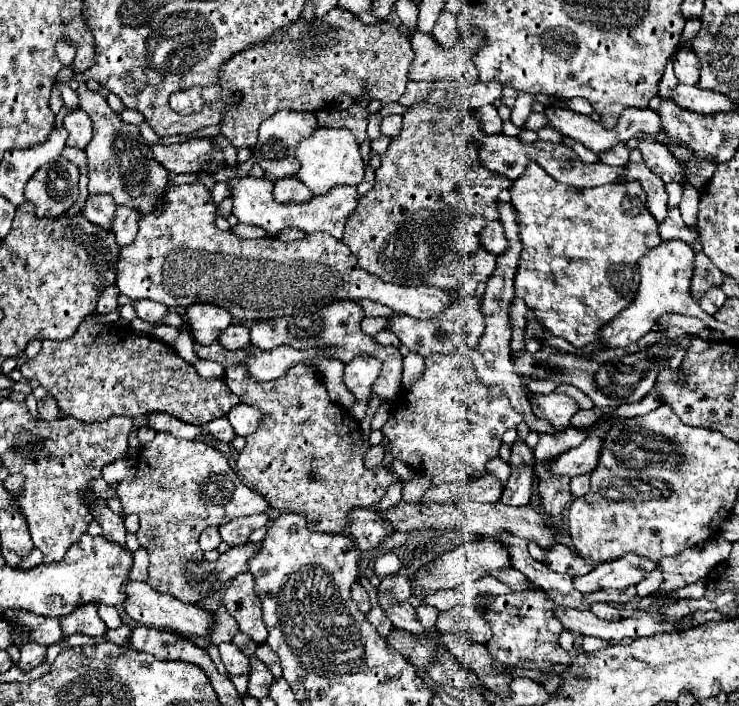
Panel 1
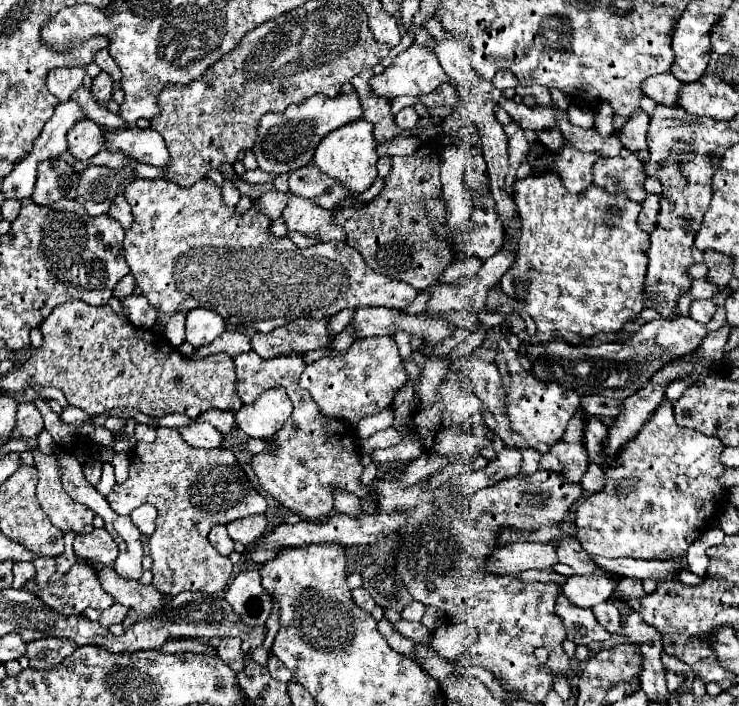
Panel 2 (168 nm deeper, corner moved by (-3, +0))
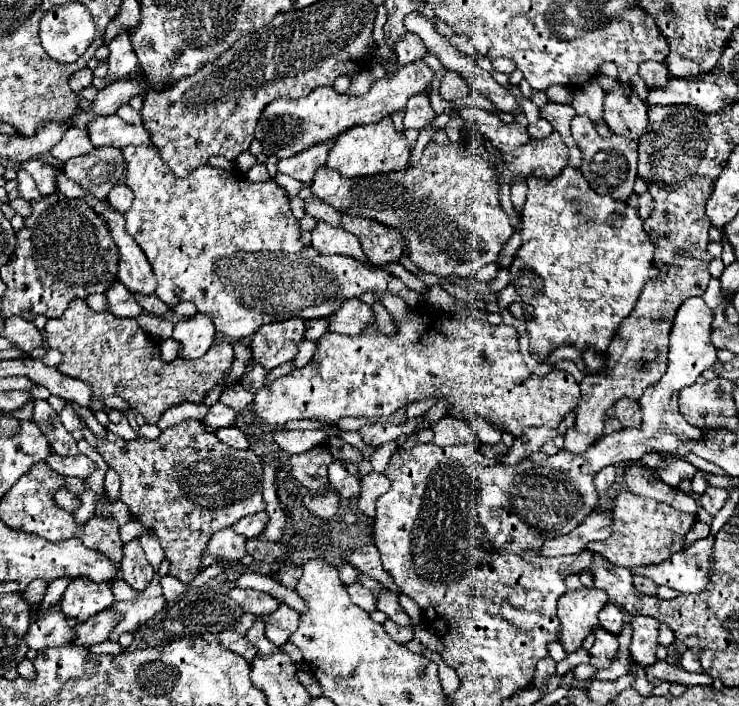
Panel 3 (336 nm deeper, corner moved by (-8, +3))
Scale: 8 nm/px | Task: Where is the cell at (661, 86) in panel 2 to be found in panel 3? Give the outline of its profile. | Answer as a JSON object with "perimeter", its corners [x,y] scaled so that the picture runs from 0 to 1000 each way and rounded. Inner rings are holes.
{"perimeter":[[[869,88],[866,96],[863,96],[863,105],[869,108],[869,113],[877,119],[877,122],[901,122],[907,105],[904,99],[899,96],[899,91],[893,88]]]}

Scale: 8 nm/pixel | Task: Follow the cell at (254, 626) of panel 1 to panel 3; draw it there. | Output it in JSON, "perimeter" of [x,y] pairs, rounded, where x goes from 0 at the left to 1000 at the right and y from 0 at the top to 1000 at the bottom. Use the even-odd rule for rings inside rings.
{"perimeter":[[[314,833],[309,839],[309,844],[336,870],[344,873],[360,873],[368,870],[379,853],[373,847],[368,847],[360,839],[349,839],[349,836],[336,836],[336,833]]]}

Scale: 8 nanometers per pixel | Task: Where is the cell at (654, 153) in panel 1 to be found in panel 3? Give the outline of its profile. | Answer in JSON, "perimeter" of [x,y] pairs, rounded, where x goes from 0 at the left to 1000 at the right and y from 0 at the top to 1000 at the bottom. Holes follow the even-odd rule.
{"perimeter":[[[834,119],[817,133],[817,173],[828,187],[861,198],[877,178],[874,147],[861,130],[847,133],[842,122]]]}

